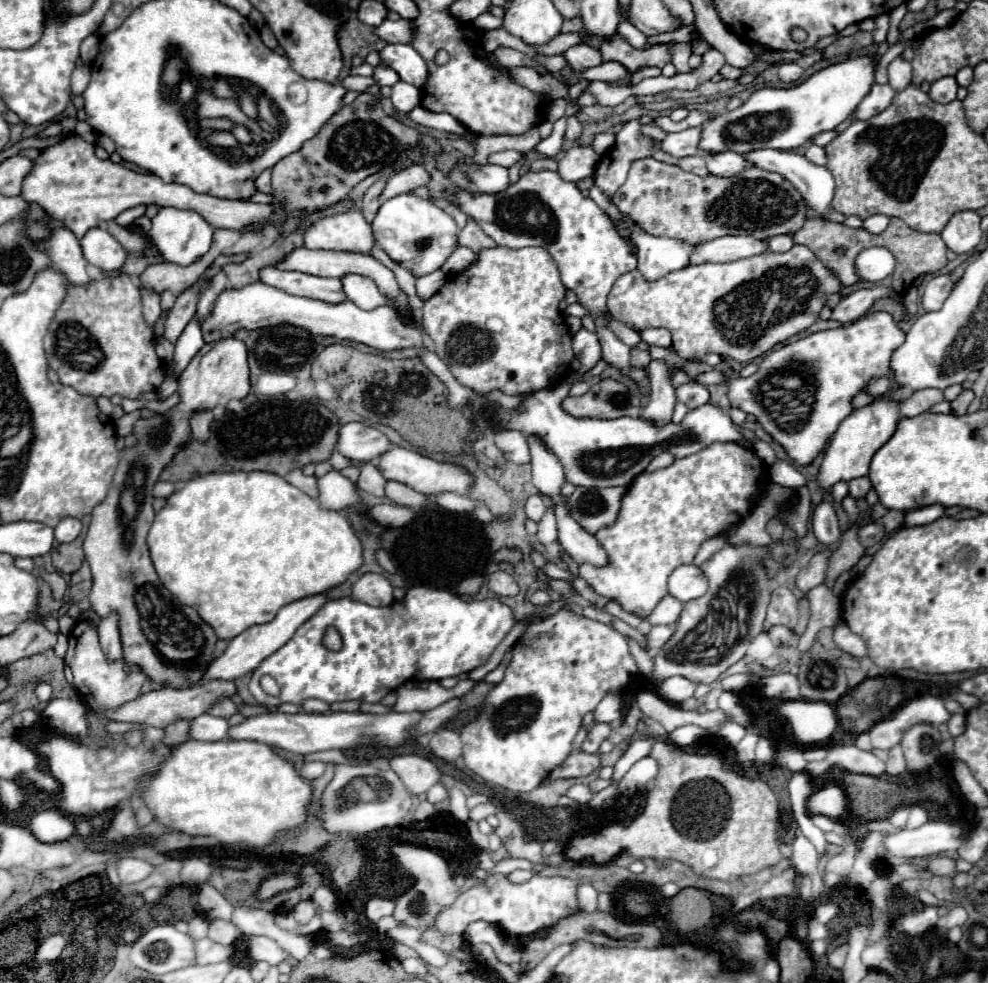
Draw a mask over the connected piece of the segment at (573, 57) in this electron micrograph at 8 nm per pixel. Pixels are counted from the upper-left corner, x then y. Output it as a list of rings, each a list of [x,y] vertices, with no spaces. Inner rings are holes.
[[[585,43],[567,49],[563,55],[565,55],[567,63],[569,63],[575,71],[581,71],[581,69],[585,69],[585,67],[593,67],[593,65],[603,63],[603,61],[601,61],[601,53],[599,53],[597,49],[593,49],[593,47],[589,47],[589,45],[585,45]]]

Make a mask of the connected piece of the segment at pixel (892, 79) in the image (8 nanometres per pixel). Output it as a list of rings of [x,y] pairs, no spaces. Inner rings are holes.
[[[903,57],[893,59],[893,61],[889,63],[889,67],[887,67],[889,85],[891,85],[895,91],[907,89],[907,87],[911,85],[911,77],[913,77],[911,71],[913,71],[913,69],[911,69],[911,63],[909,63],[909,61],[905,61]]]

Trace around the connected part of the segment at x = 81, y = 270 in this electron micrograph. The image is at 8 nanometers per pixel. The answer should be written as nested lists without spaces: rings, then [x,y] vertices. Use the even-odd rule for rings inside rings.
[[[53,223],[49,241],[41,243],[39,247],[49,251],[51,259],[53,259],[53,267],[57,271],[61,271],[71,285],[89,285],[91,283],[91,277],[87,273],[87,261],[81,253],[79,241],[67,227]]]

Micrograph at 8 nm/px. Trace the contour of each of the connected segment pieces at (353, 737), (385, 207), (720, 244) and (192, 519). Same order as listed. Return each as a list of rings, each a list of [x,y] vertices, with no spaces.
[[[269,711],[261,715],[247,717],[243,723],[229,727],[229,739],[249,739],[269,743],[275,749],[289,753],[309,755],[315,751],[329,749],[353,749],[363,743],[381,743],[387,747],[401,745],[407,739],[407,729],[419,721],[421,713],[387,713],[387,715],[367,715],[367,713],[295,713],[287,715],[281,711]]]
[[[403,193],[393,199],[387,199],[379,207],[371,225],[373,225],[373,235],[379,247],[393,261],[403,265],[417,277],[439,269],[457,247],[455,221],[443,209],[439,209],[431,199],[419,197],[413,193]]]
[[[721,237],[695,245],[689,257],[689,265],[727,263],[727,261],[759,255],[763,251],[765,251],[765,241],[757,241],[753,237]]]
[[[243,471],[213,473],[213,475],[201,475],[197,479],[191,479],[189,483],[183,483],[171,497],[167,497],[167,505],[155,515],[153,527],[149,531],[149,551],[151,551],[151,559],[153,559],[153,565],[157,569],[157,575],[159,575],[161,583],[181,603],[195,607],[195,611],[199,613],[199,617],[209,627],[213,627],[213,631],[215,631],[215,635],[219,639],[225,639],[225,641],[237,637],[241,631],[249,629],[251,625],[269,623],[277,615],[277,611],[281,607],[285,607],[287,603],[327,593],[329,589],[345,583],[349,579],[349,575],[355,573],[363,565],[361,543],[359,543],[355,531],[351,529],[351,525],[349,525],[349,521],[347,521],[347,517],[343,513],[321,509],[315,499],[311,499],[307,493],[299,491],[297,487],[289,485],[283,477],[273,475],[273,473],[263,473],[263,471],[253,471],[253,473],[243,473]]]

